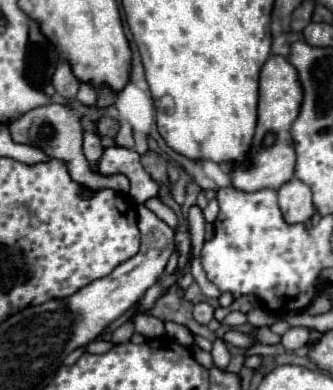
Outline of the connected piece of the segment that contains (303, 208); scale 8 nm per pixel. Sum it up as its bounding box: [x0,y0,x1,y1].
[277,177,315,223]

